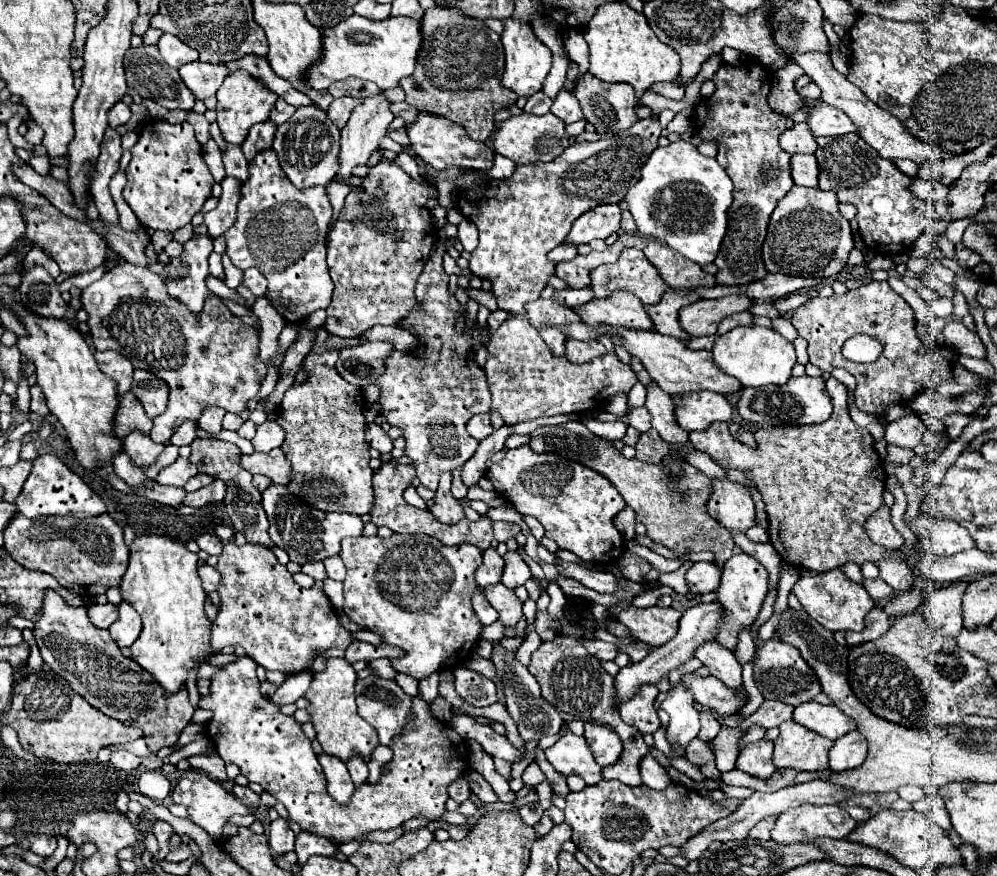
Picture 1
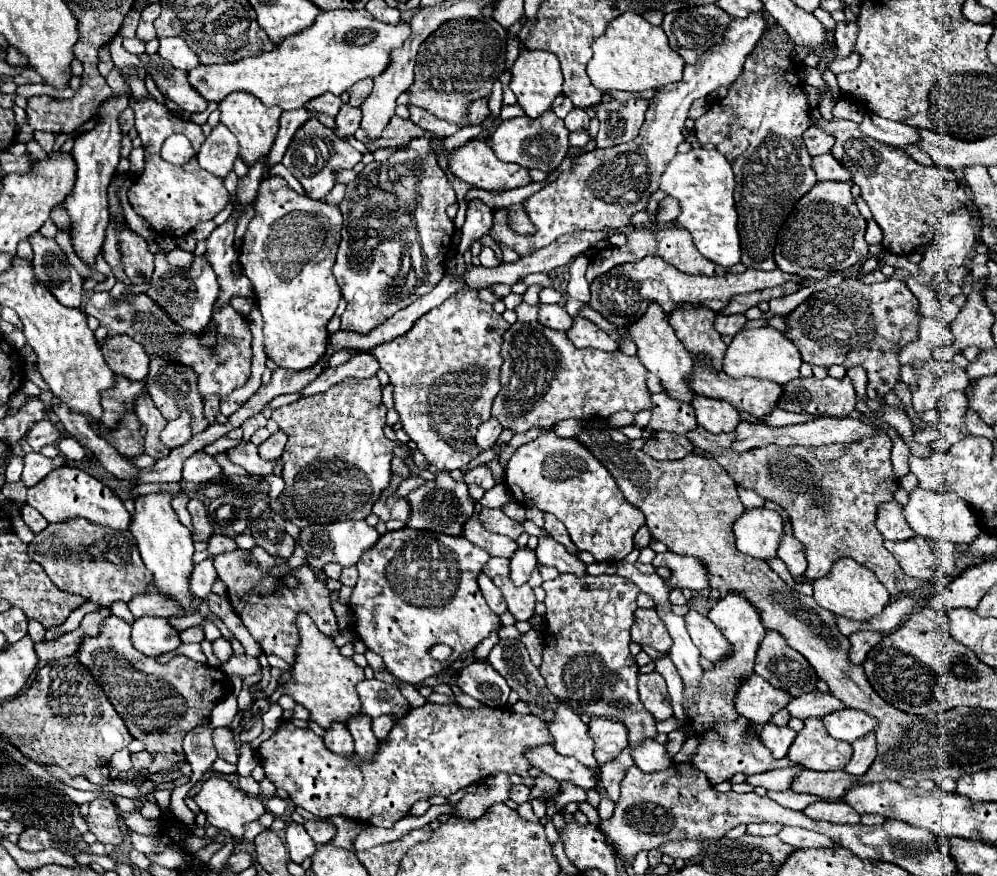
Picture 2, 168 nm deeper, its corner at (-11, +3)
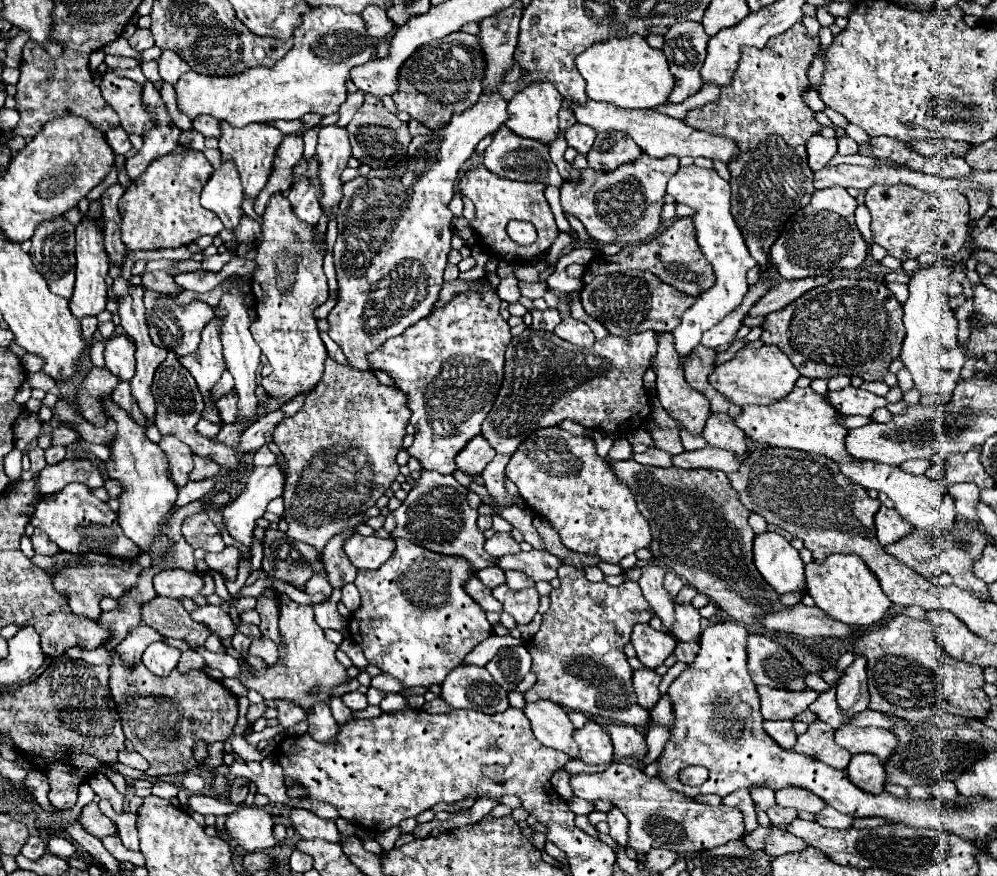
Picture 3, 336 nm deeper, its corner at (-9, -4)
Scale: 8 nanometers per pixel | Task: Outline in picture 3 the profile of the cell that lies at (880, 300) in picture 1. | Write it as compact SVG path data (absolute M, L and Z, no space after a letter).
M840 277L830 281L828 285L816 287L814 291L806 291L806 295L798 297L794 303L786 305L782 311L774 311L764 317L762 323L762 343L780 347L790 361L796 365L800 375L808 379L830 379L836 375L860 375L864 381L880 381L888 371L888 363L892 357L900 357L900 347L906 335L902 323L902 305L892 295L892 291L880 281L872 279L848 279Z

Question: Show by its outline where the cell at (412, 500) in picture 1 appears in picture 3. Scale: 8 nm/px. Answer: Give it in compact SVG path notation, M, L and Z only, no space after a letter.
M436 471L424 473L420 479L416 479L416 483L412 485L412 491L402 501L402 505L396 509L398 529L402 529L408 535L390 533L390 537L414 541L416 545L426 547L428 551L434 551L440 555L462 557L470 563L472 571L480 571L484 567L494 567L498 563L498 557L492 557L484 551L486 539L476 525L478 511L468 505L466 493L468 493L468 489L462 487L450 475L438 475Z

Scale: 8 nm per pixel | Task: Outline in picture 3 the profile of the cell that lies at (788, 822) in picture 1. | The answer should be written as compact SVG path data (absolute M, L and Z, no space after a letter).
M826 805L826 807L816 815L816 821L818 821L822 827L830 827L830 829L848 829L848 827L852 827L852 817L836 811L836 809L830 807L830 805Z

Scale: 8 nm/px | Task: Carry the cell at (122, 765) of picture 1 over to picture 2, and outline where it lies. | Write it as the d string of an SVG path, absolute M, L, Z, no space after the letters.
M144 750L138 753L132 753L132 768L136 772L144 772L146 768L149 768L150 764L152 764L152 754L150 752Z

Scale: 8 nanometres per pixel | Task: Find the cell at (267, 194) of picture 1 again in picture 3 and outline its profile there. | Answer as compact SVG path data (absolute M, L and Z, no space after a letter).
M284 195L270 199L266 215L262 215L264 239L256 255L260 267L252 275L258 319L250 325L250 333L272 365L272 373L262 379L262 387L270 397L284 403L316 387L328 357L312 315L328 299L328 283L322 271L324 251L314 243L314 233L316 227L306 229L306 223L294 219L290 201Z

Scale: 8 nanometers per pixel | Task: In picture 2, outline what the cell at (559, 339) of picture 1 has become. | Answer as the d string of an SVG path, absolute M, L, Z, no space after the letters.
M542 304L538 322L548 328L554 328L558 332L566 332L572 326L572 318L568 316L566 308L560 304Z

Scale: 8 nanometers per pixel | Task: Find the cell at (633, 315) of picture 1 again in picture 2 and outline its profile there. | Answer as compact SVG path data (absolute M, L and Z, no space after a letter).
M650 304L648 310L634 320L632 324L624 326L628 340L632 340L638 346L638 358L640 362L660 378L664 390L668 392L668 396L682 400L682 402L690 402L692 400L692 390L688 388L688 384L684 382L684 378L690 374L692 370L692 356L690 352L684 348L684 344L678 340L676 332L670 328L668 318L664 314L664 310L658 304Z

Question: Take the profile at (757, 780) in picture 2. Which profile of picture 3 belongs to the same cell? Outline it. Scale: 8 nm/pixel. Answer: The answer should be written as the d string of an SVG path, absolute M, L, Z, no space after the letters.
M756 787L756 789L752 789L750 791L750 795L752 795L752 799L754 799L754 803L760 807L760 809L768 809L768 807L772 807L774 805L774 791L770 791L770 789L764 789L764 787Z

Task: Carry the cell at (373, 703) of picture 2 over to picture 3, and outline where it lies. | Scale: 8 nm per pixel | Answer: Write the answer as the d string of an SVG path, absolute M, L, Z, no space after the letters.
M352 691L352 693L342 695L342 701L344 701L344 705L346 705L348 709L352 709L352 711L358 711L358 709L366 709L366 707L368 707L368 705L366 705L366 695L362 695L362 693L358 693L358 691Z

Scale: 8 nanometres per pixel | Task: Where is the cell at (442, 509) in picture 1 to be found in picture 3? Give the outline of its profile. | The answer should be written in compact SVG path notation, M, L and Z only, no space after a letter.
M532 549L528 553L520 551L514 555L500 557L500 561L498 561L500 569L524 571L534 581L552 581L554 577L558 577L560 565L562 565L562 561L558 557L554 557L548 551L540 551L540 549Z

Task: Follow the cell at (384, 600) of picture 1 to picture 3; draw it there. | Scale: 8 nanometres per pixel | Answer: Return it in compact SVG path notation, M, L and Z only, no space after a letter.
M396 541L394 555L378 571L358 571L356 587L362 595L362 605L350 617L350 635L362 647L370 665L388 673L404 683L404 687L430 687L440 685L442 679L458 667L464 657L492 635L492 625L486 613L466 595L464 583L472 575L464 559L450 559L444 555L428 553L424 547Z

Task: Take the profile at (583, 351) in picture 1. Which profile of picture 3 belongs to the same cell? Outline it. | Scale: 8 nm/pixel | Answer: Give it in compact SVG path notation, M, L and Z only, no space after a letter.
M566 317L562 319L562 323L554 329L554 333L564 339L564 341L570 341L574 345L580 345L580 347L592 347L594 345L594 333L590 331L590 327L582 321L576 321L572 317Z

